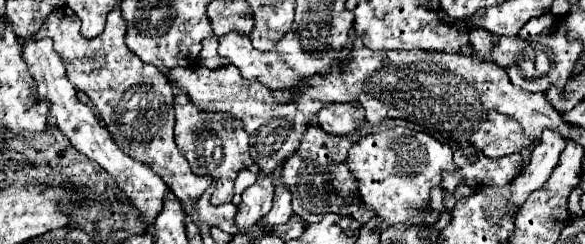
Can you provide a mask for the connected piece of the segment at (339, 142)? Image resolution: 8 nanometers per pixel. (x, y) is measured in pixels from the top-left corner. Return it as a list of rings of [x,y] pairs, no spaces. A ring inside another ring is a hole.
[[[312,125],[302,139],[300,149],[296,151],[296,155],[292,155],[284,167],[282,167],[282,181],[296,181],[296,185],[292,187],[292,209],[294,213],[298,213],[306,223],[318,223],[326,213],[340,213],[340,215],[354,215],[354,219],[358,223],[368,223],[372,219],[372,211],[366,209],[366,205],[362,201],[358,201],[356,205],[346,205],[342,203],[338,197],[332,195],[330,189],[330,179],[326,177],[326,165],[334,159],[334,163],[346,161],[346,153],[348,147],[354,143],[354,139],[348,137],[334,137],[328,135],[324,131],[320,131],[318,125]]]

